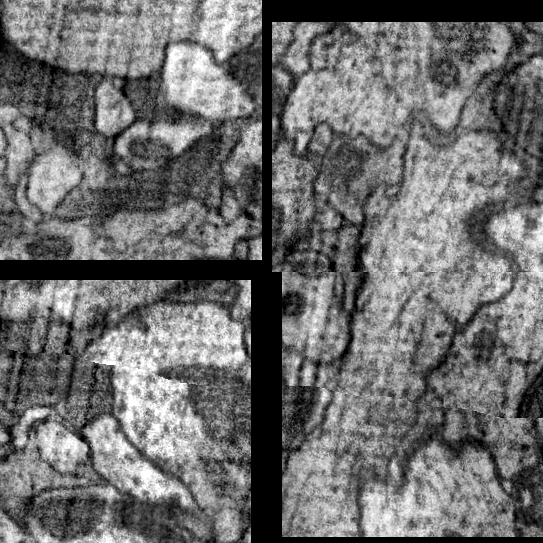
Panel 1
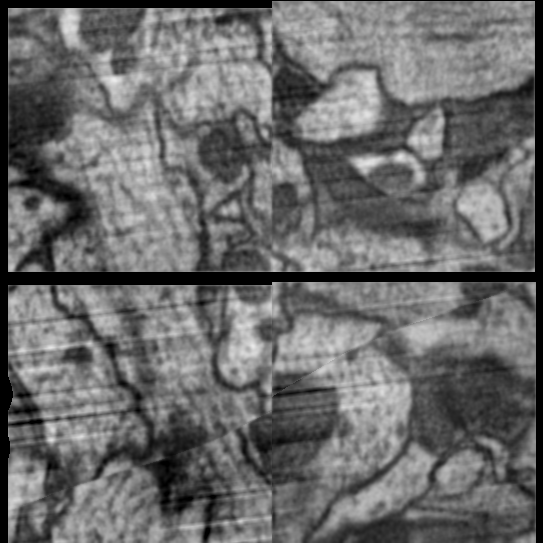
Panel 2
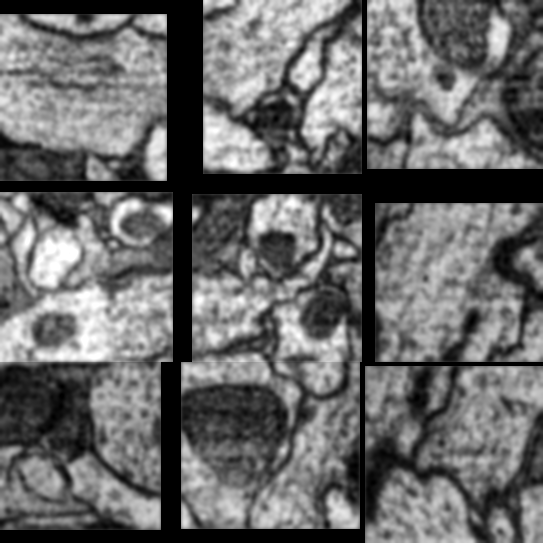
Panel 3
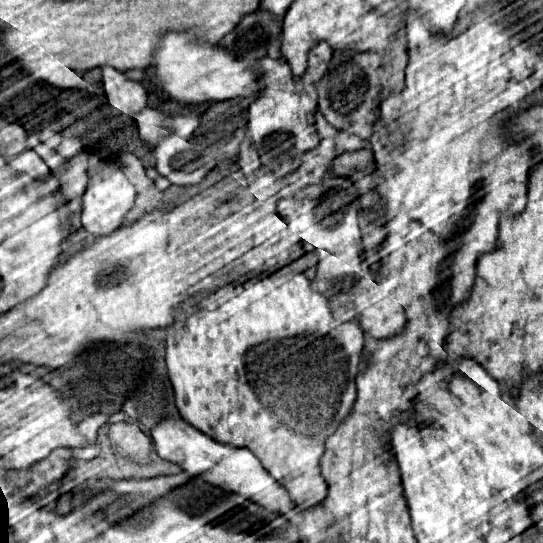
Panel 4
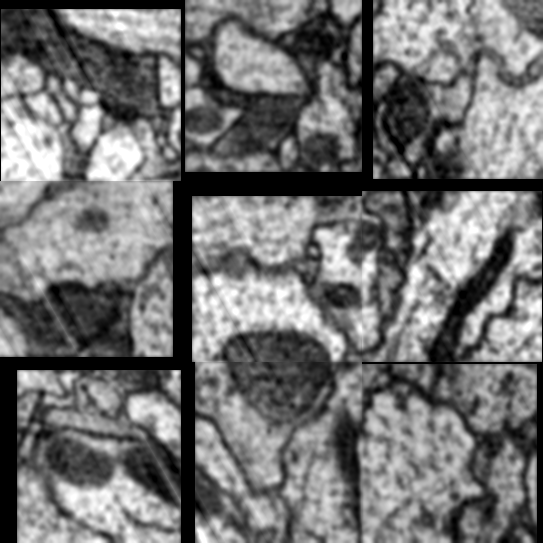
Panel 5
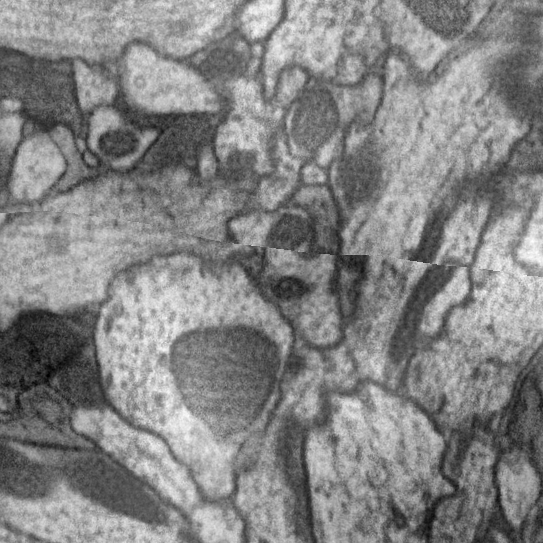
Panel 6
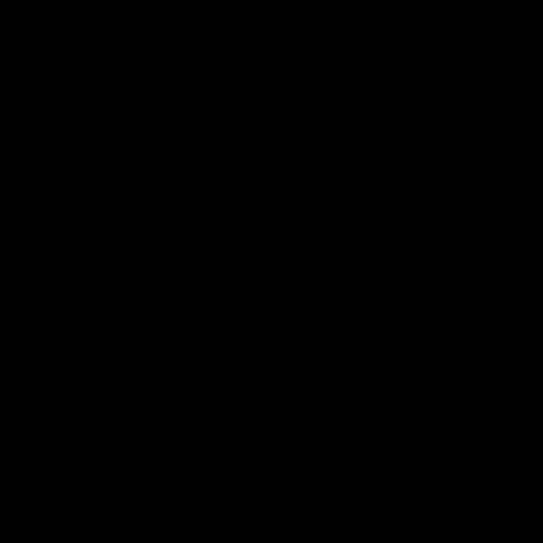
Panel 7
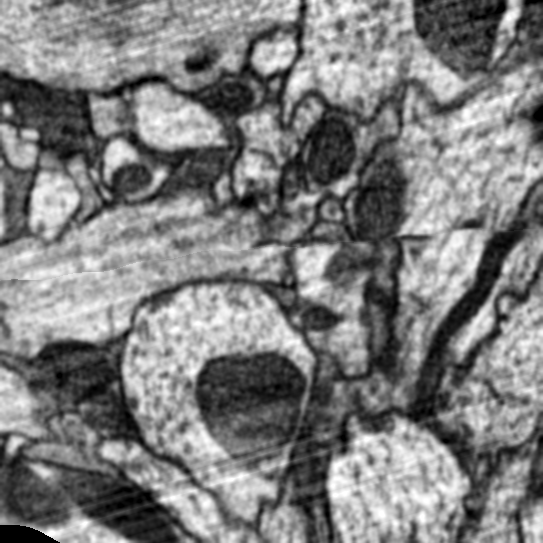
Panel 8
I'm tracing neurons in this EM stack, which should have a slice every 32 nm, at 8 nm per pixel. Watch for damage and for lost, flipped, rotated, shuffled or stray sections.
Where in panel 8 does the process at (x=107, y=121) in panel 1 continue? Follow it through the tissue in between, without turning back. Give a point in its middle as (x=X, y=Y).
(x=108, y=117)

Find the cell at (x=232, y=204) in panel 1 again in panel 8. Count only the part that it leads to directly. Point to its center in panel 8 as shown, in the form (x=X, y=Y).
(x=223, y=191)

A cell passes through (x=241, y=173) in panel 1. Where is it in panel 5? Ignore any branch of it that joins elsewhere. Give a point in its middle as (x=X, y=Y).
(x=326, y=128)

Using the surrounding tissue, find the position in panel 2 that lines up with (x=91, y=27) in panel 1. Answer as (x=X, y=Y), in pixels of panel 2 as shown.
(x=453, y=55)

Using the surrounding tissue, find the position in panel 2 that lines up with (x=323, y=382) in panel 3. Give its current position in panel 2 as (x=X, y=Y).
(x=237, y=373)

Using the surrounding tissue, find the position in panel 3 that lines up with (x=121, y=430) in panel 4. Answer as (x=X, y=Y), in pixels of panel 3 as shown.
(x=35, y=463)

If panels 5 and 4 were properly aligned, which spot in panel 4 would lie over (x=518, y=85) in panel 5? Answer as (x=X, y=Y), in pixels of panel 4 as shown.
(x=451, y=35)

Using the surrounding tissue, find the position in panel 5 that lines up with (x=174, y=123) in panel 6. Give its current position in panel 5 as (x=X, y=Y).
(x=258, y=103)

